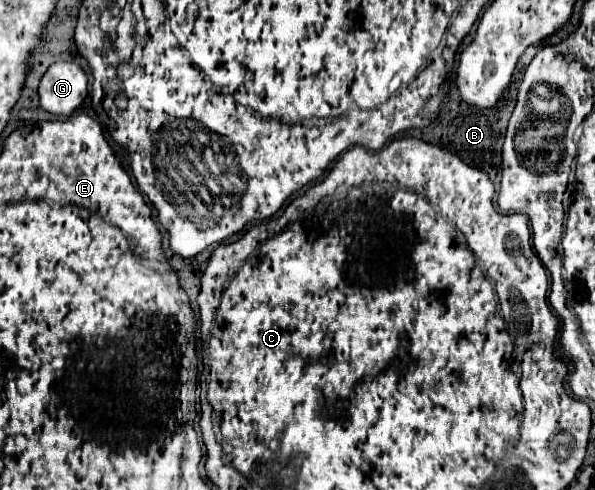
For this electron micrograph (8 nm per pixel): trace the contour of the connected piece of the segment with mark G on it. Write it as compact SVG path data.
M53 63L39 83L39 103L45 111L69 117L87 97L87 75L77 63Z

